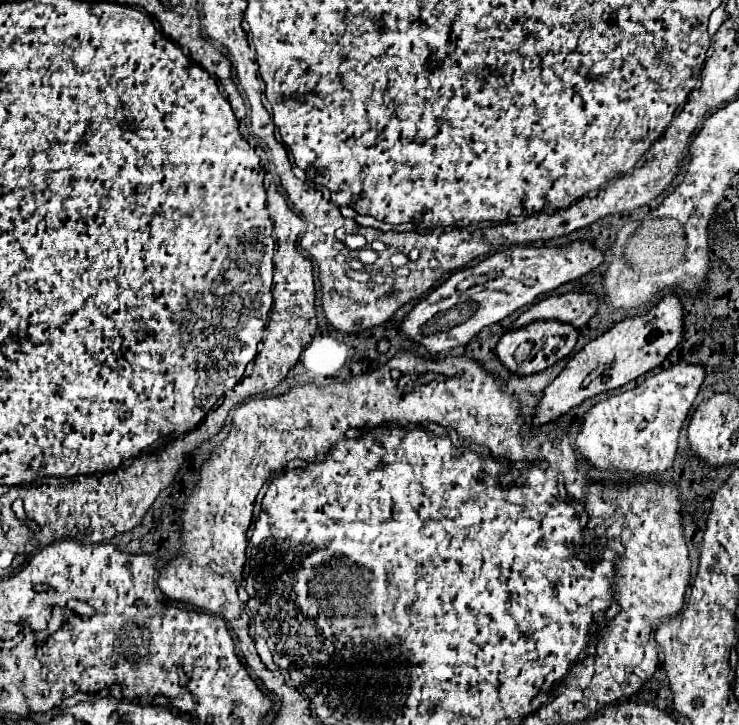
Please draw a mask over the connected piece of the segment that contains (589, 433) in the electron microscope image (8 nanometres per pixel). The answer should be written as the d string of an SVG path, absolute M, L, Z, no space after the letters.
M678 363L668 371L644 379L638 387L600 401L584 413L576 435L576 449L596 469L608 473L660 475L676 457L676 445L686 415L704 379L702 365Z

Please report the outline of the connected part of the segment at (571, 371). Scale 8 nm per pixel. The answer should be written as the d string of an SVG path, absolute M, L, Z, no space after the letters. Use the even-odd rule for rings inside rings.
M674 295L664 297L656 307L652 307L650 313L642 317L630 317L616 323L602 337L590 341L578 353L574 353L568 365L560 371L560 375L546 385L542 399L534 409L532 427L550 423L560 415L568 413L572 407L578 407L580 403L584 403L586 399L596 397L610 389L618 389L628 381L644 375L646 371L658 367L666 359L666 355L680 343L680 339L682 339L682 305ZM600 365L606 367L604 373L592 379L588 385L584 385L586 377L594 373Z

